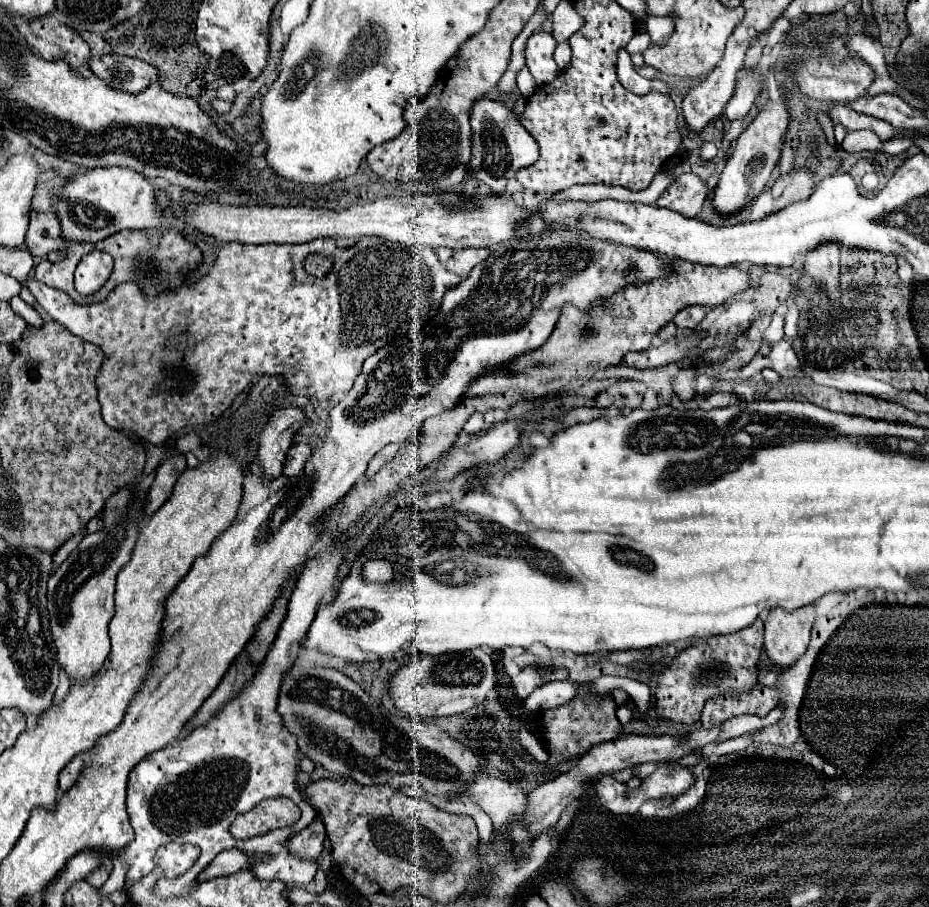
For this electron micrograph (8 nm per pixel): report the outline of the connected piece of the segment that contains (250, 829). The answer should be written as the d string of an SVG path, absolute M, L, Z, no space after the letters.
M287 797L265 799L251 811L237 815L231 825L235 839L249 839L255 835L265 835L267 831L293 825L299 819L299 807Z

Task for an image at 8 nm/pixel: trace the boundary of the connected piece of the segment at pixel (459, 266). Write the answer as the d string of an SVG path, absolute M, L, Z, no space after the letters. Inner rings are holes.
M463 249L463 251L455 251L453 257L445 263L445 267L447 267L447 271L453 271L461 279L465 279L475 265L479 265L481 261L487 259L489 253L491 251L487 251L487 249Z

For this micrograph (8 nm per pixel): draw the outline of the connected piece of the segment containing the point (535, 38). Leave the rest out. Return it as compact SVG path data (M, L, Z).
M545 31L533 33L527 41L527 47L525 47L527 69L531 71L537 85L551 83L551 79L555 79L555 75L559 73L559 67L553 59L555 47L557 47L557 41L553 39L551 33L545 33Z

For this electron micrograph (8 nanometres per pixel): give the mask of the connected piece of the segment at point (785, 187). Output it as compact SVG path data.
M795 169L793 173L779 177L771 187L771 195L775 201L773 211L781 211L795 201L807 199L811 191L813 191L813 173L805 169Z

